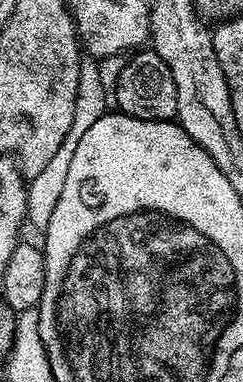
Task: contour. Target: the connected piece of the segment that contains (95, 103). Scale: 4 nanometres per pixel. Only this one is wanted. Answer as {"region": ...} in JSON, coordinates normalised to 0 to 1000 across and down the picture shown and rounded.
{"region":[[[354,149],[329,165],[329,207],[313,223],[313,285],[296,293],[296,332],[280,338],[280,359],[263,359],[263,380],[230,390],[230,401],[198,432],[181,432],[169,453],[119,461],[107,482],[107,568],[156,599],[185,599],[214,558],[230,550],[230,534],[247,529],[247,503],[263,497],[263,471],[280,463],[280,432],[296,432],[296,401],[313,401],[313,380],[329,380],[329,359],[412,317],[412,306],[440,298],[436,259],[444,270],[444,217],[420,209],[420,186],[407,168],[383,152]]]}

